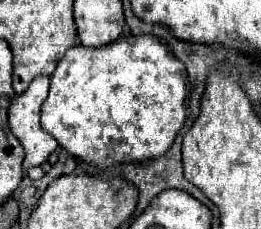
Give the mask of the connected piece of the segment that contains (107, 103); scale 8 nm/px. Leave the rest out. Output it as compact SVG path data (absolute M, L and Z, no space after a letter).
M152 34L118 38L102 48L70 48L50 76L50 94L42 104L40 124L68 154L102 170L124 162L158 158L166 154L186 122L186 84L182 70L184 64Z

